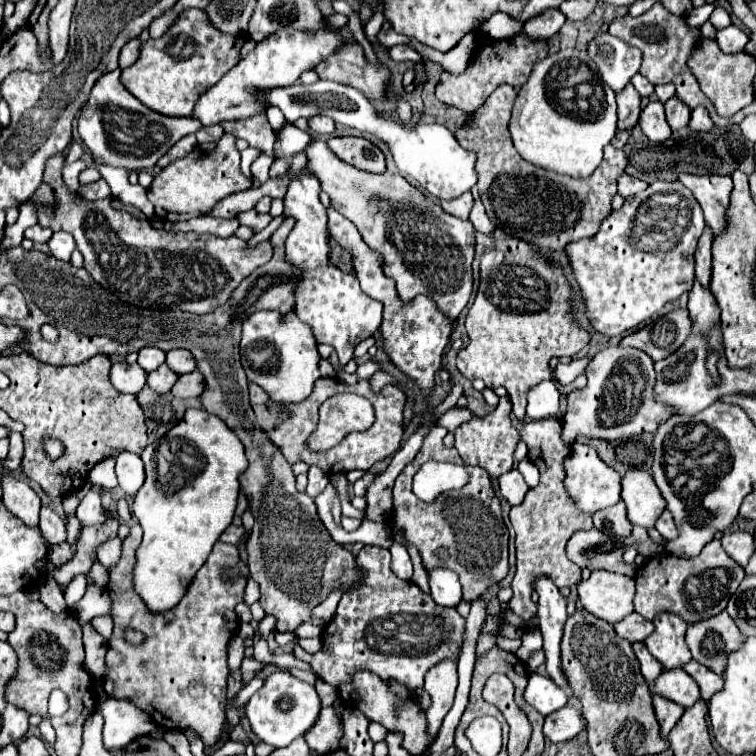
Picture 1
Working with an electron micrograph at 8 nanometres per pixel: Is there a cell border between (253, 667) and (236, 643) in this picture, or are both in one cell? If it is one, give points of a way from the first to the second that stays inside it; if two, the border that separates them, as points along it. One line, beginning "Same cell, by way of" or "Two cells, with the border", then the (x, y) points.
Two cells, with the border (241, 682), (241, 661), (243, 661), (243, 657), (245, 657)

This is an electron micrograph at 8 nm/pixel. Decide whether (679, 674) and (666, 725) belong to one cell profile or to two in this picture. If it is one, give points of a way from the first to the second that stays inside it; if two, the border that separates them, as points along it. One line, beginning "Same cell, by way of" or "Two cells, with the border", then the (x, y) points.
Two cells, with the border (652, 694), (658, 693), (685, 708)

